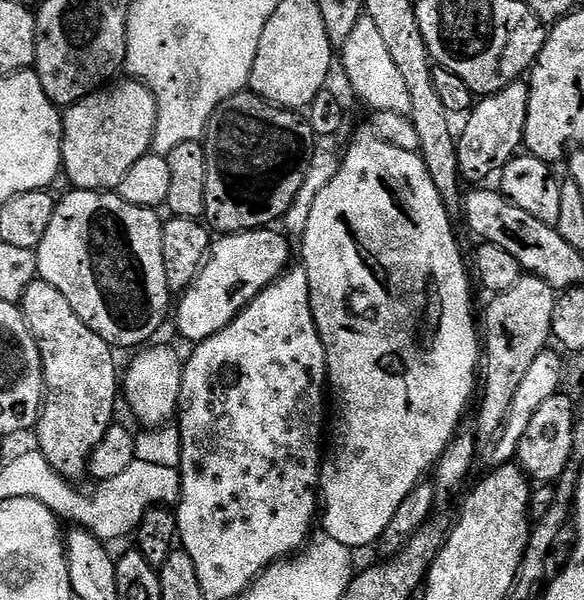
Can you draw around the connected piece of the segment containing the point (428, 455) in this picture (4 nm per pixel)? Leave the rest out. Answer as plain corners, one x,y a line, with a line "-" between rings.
375,134
360,136
343,153
338,174
330,178
326,190
314,198
314,206
310,210
310,222
306,222
306,230
302,237
304,243
304,260
302,267
308,275
310,286
310,306
314,314
314,322
318,334
322,338
322,346
326,350
328,363
328,384
336,391
340,399
340,413
336,421
331,421
330,436
336,444
327,445
327,455
320,466
319,495
322,497
322,516
324,512
323,535
334,538
334,542
342,542
342,546
353,550
372,544
381,535
387,533
390,522
402,506
402,498
414,490
414,486
425,479
424,476
440,459
446,446
456,434
456,427
465,419
464,407
472,390
478,384
478,365
482,360
482,340
478,335
478,324
472,321
472,292
468,289
470,272
464,269
464,256
460,253
460,244
452,233
453,217
448,207
442,202
434,182
424,165
423,156
415,152
398,150
398,146
390,146

